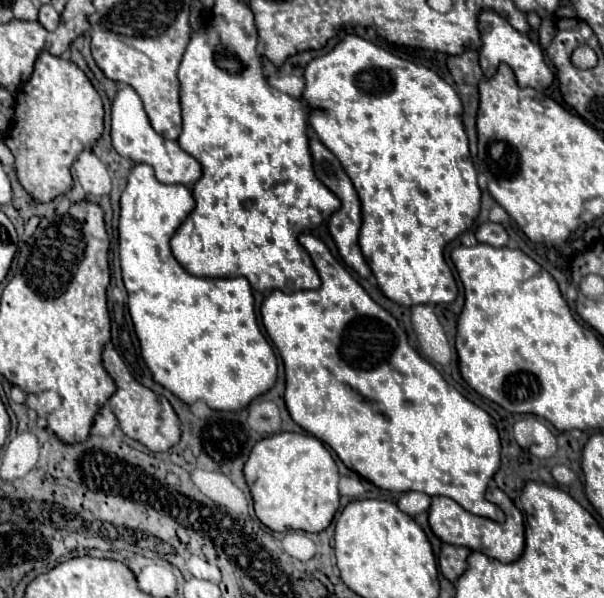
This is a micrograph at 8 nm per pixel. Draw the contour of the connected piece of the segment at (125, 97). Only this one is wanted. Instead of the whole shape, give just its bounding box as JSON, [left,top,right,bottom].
[111,85,201,185]

